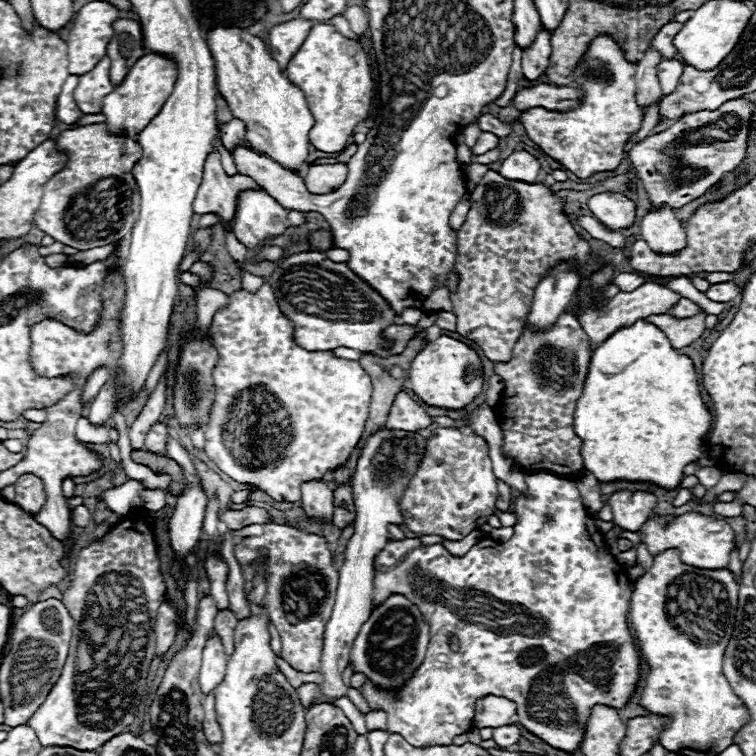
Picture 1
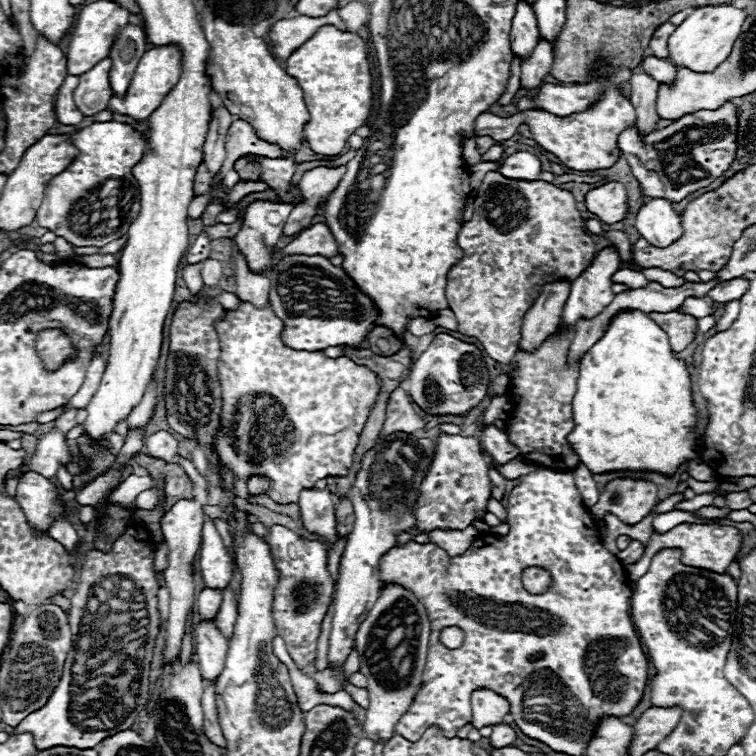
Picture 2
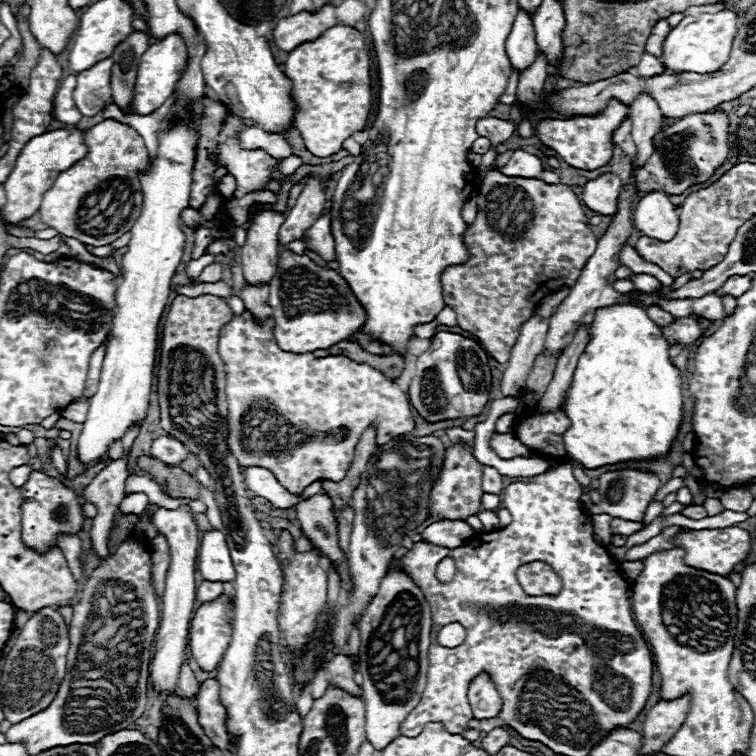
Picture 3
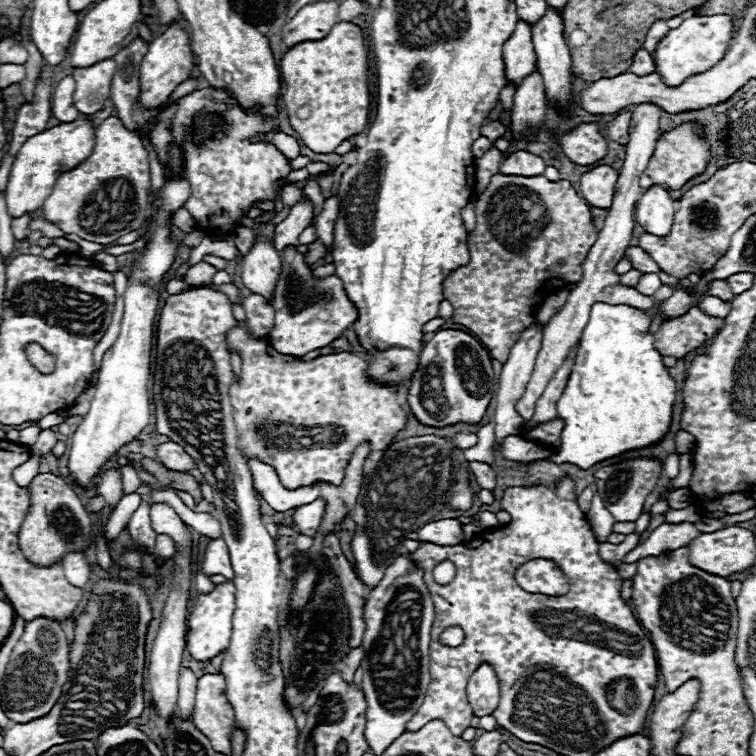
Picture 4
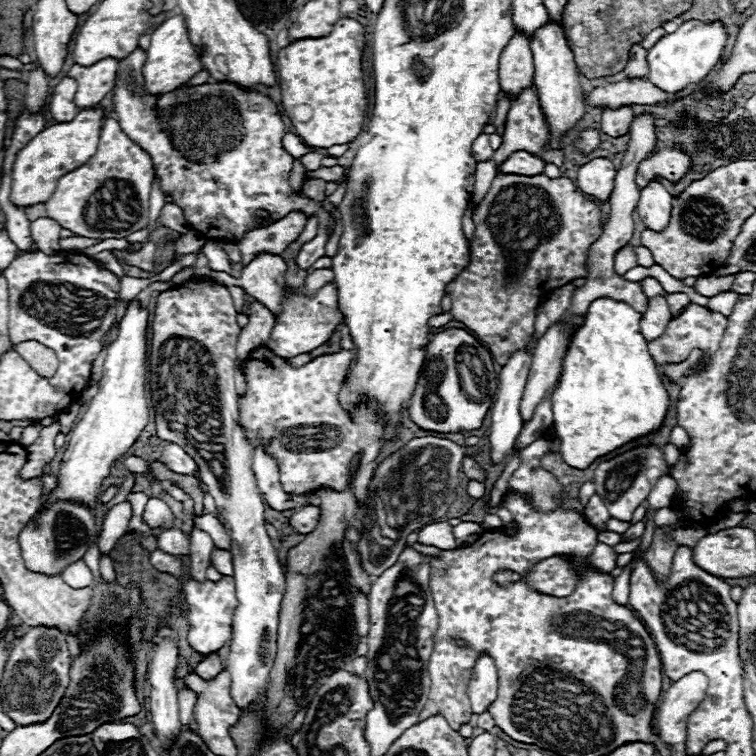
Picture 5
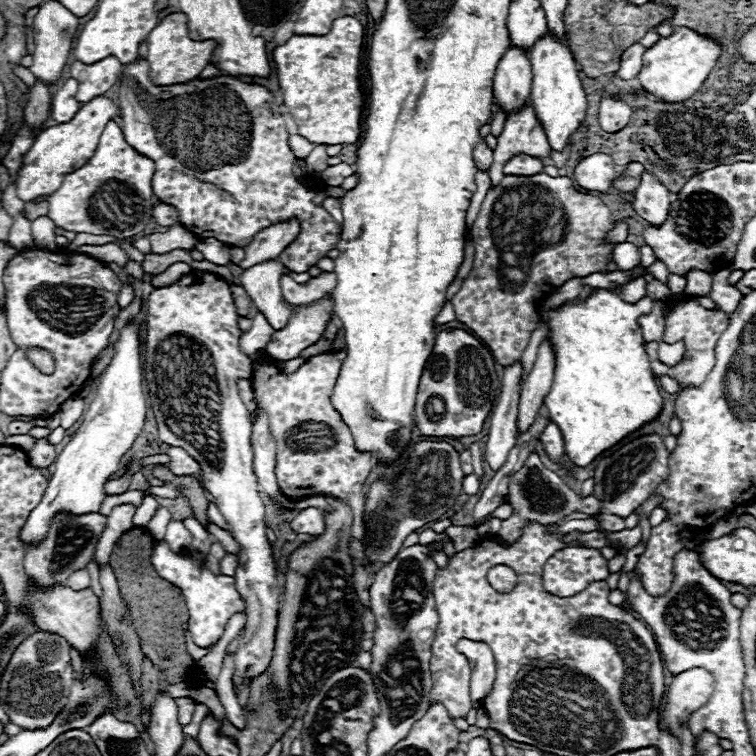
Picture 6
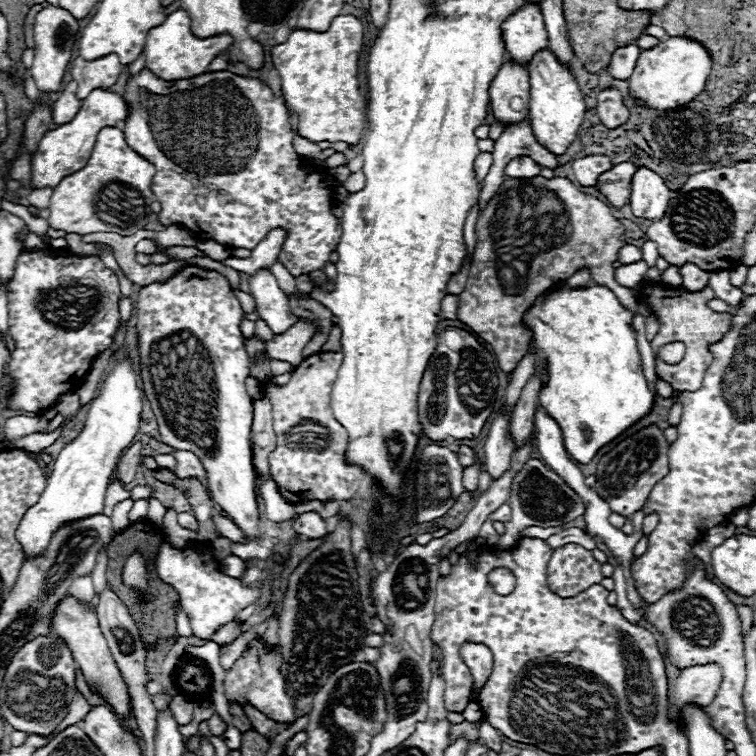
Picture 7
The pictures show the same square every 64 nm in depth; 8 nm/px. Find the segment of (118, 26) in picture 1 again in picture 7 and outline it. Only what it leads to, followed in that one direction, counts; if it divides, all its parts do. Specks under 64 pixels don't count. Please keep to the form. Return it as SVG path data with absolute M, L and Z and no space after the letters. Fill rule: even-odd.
M144 68L142 72L138 74L130 74L128 76L128 84L124 86L122 90L122 98L124 102L128 104L130 112L128 112L128 118L122 122L122 128L124 128L124 136L126 136L126 142L130 144L130 148L134 148L140 156L146 156L146 160L150 160L154 166L156 166L156 174L152 178L152 192L156 196L156 200L162 204L162 212L158 216L160 224L164 226L170 226L170 224L178 224L178 226L184 226L188 230L192 230L200 240L216 240L220 244L228 244L228 246L234 246L234 248L254 248L254 244L258 244L258 240L262 240L262 236L266 236L266 232L270 232L270 228L286 228L288 230L288 238L282 246L282 252L278 256L278 262L282 262L286 266L286 270L292 274L292 276L300 276L300 274L310 274L312 270L322 270L324 264L328 262L328 256L330 252L336 250L338 242L340 242L340 234L342 234L342 228L340 228L340 220L336 220L336 216L330 212L330 202L332 202L332 194L334 194L334 186L330 184L330 176L328 176L328 170L322 170L318 166L312 166L312 164L306 164L302 162L302 158L294 152L294 146L292 146L292 130L290 130L290 122L288 122L288 108L286 104L282 102L282 98L276 98L272 94L272 90L260 82L260 80L254 80L254 78L240 78L228 70L222 70L222 72L208 72L208 74L200 74L200 76L194 76L194 78L188 78L188 80L176 80L176 82L162 82L158 80L148 68ZM190 178L196 178L204 184L214 184L218 190L224 190L226 194L220 194L216 190L208 190L206 186L192 186ZM198 196L206 196L206 202L200 204L198 202ZM198 228L198 230L196 230Z

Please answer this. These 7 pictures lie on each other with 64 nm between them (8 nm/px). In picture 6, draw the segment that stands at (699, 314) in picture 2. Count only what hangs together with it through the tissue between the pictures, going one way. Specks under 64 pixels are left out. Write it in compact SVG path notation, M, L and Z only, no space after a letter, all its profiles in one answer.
M718 270L716 274L712 274L714 284L712 284L710 298L716 302L718 310L722 310L726 314L732 314L734 308L738 306L738 300L742 300L742 294L734 286L726 284L728 276L730 276L728 270Z

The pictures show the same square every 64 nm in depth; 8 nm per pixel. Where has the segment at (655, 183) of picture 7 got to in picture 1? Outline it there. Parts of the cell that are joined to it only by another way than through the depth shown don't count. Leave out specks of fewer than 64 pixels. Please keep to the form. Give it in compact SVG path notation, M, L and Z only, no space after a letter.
M670 208L646 214L640 222L640 236L656 254L674 254L686 246L684 224L676 220Z

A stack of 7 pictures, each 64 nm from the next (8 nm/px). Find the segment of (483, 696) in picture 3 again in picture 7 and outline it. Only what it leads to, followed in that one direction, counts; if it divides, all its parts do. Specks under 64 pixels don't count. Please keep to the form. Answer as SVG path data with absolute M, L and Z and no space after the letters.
M464 642L460 646L460 654L472 672L472 680L474 680L476 690L480 692L492 674L494 658L492 658L490 648L484 644L476 644L476 642Z

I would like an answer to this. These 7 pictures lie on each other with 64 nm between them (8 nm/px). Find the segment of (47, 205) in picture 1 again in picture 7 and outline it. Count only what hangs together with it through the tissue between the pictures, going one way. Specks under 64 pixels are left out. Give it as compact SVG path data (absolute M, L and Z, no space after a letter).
M106 126L98 132L98 140L88 164L66 176L52 192L48 202L48 222L56 230L74 232L74 234L92 234L92 232L114 232L120 236L130 236L130 232L138 232L138 228L122 228L122 224L106 224L106 220L98 220L98 212L94 212L94 204L98 204L98 192L102 188L110 188L110 184L118 184L118 188L126 188L126 192L138 192L146 204L152 204L156 196L150 190L150 182L154 176L154 164L136 154L124 140L122 130L116 126Z

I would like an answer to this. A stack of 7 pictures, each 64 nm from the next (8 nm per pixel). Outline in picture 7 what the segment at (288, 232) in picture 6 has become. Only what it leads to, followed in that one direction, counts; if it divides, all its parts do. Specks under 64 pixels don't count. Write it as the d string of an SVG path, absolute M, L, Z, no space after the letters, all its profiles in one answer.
M274 228L264 236L264 240L256 248L252 248L252 254L248 258L228 258L221 263L244 274L256 272L258 268L270 268L278 260L286 236L288 232L284 228Z

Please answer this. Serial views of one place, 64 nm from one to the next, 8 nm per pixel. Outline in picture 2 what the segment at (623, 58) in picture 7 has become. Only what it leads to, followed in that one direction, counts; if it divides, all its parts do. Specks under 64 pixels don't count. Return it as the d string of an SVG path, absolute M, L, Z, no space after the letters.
M648 56L642 62L642 68L646 68L646 72L650 72L650 76L654 76L654 80L662 82L662 84L672 84L676 78L678 68L664 60L664 58L656 58L656 56Z

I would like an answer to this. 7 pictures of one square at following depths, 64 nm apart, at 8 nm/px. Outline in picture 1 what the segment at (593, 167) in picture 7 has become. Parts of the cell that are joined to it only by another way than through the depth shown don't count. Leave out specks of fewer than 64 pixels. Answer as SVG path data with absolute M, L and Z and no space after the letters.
M622 192L620 194L596 194L588 202L594 216L608 226L608 230L622 230L630 228L636 220L636 204L628 200Z

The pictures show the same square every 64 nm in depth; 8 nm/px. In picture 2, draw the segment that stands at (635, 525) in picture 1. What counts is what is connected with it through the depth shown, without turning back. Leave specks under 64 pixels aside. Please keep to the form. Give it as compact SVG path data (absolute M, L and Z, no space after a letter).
M616 478L600 492L600 502L592 506L588 512L596 520L610 512L618 516L624 524L634 526L652 512L656 502L656 486L652 482Z

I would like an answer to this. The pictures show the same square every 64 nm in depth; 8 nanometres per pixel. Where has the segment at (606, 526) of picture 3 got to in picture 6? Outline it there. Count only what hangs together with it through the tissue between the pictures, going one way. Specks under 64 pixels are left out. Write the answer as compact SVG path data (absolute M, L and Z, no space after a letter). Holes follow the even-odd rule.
M530 452L526 464L516 472L516 476L510 478L512 484L520 486L522 490L528 490L532 488L532 492L508 492L508 502L514 506L514 514L502 522L502 528L498 532L498 538L504 540L504 542L514 542L518 540L518 536L522 534L522 524L524 520L538 520L542 524L552 524L552 522L558 522L562 518L566 518L568 514L572 514L574 510L582 510L586 512L588 516L594 516L594 514L600 514L602 510L602 502L596 498L596 496L588 496L588 498L578 498L578 494L562 482L562 478L544 468L544 464L540 462L540 456L538 452ZM528 480L532 480L528 484Z

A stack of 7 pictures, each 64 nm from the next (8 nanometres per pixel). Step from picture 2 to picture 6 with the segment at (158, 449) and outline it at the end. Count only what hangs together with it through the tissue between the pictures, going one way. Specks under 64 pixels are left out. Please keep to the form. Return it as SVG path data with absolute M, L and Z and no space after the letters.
M170 446L166 454L170 456L168 468L172 472L178 472L178 476L200 476L200 464L186 450L178 446Z

